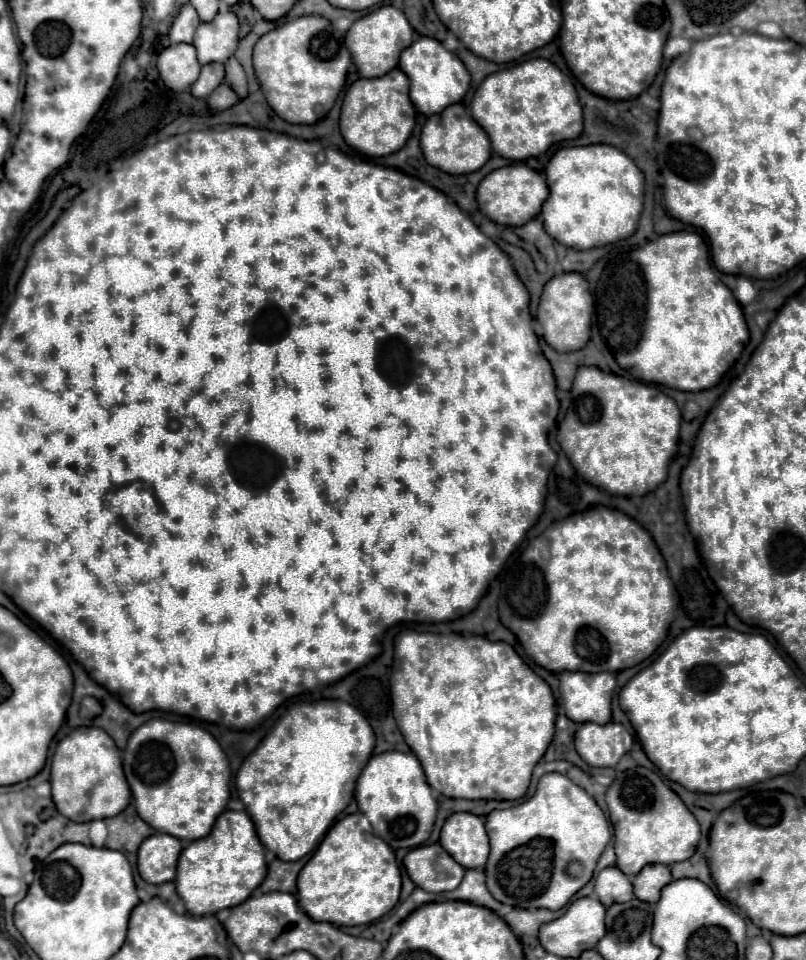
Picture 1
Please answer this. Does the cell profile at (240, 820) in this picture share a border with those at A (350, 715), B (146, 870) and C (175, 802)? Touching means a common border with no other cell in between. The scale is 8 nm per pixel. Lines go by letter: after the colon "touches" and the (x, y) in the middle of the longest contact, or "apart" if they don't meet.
A: touches (256, 829)
B: touches (177, 862)
C: touches (210, 829)

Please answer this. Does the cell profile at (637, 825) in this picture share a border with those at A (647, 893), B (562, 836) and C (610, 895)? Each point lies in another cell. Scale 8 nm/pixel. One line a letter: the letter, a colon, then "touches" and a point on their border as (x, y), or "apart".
A: touches (650, 863)
B: touches (610, 825)
C: touches (623, 871)

